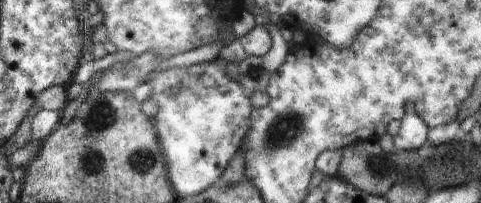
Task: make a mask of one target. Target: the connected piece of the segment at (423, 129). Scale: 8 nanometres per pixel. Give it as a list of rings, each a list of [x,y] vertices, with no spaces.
[[[413,108],[406,111],[399,122],[399,132],[393,138],[396,150],[412,151],[423,148],[427,144],[430,127],[416,115]]]

